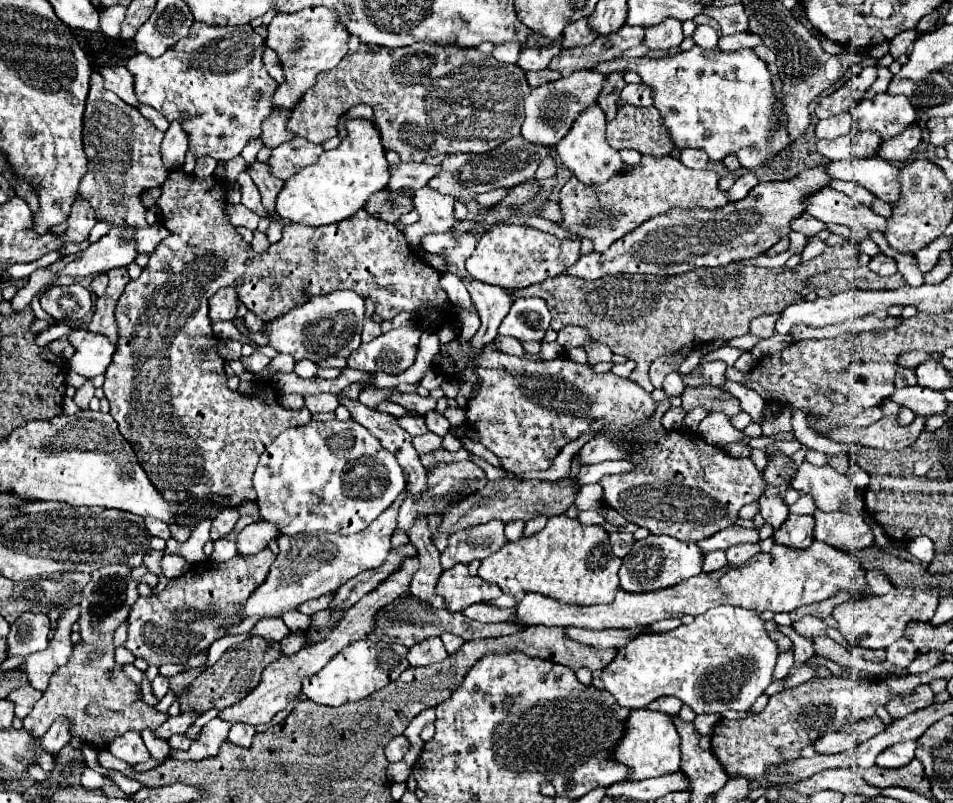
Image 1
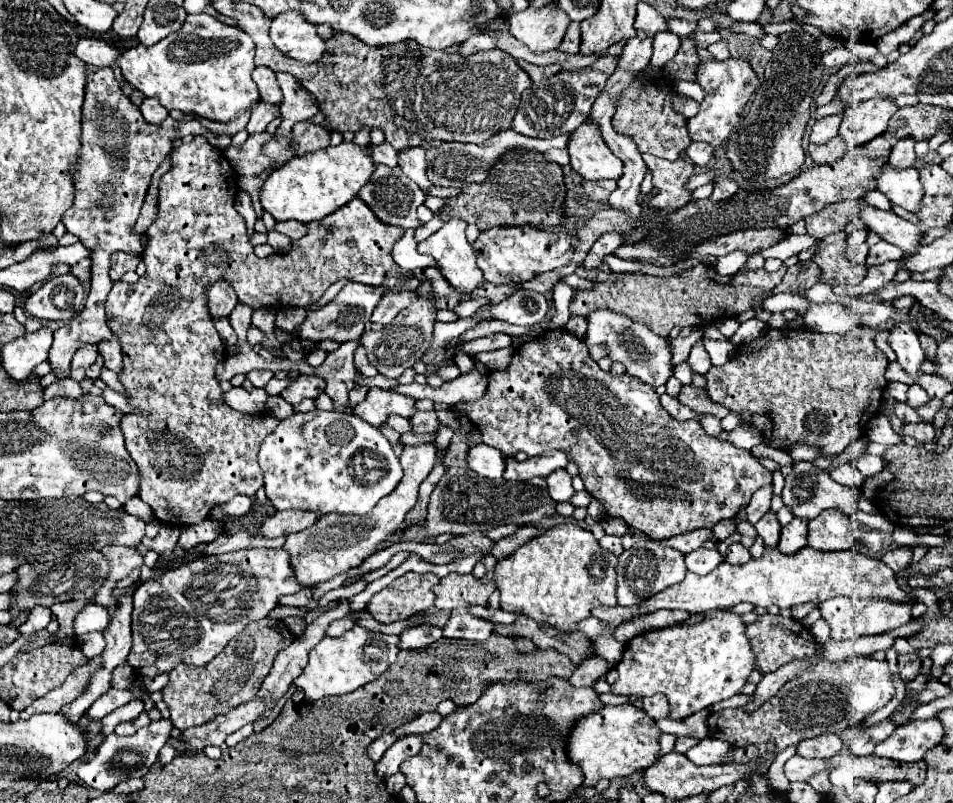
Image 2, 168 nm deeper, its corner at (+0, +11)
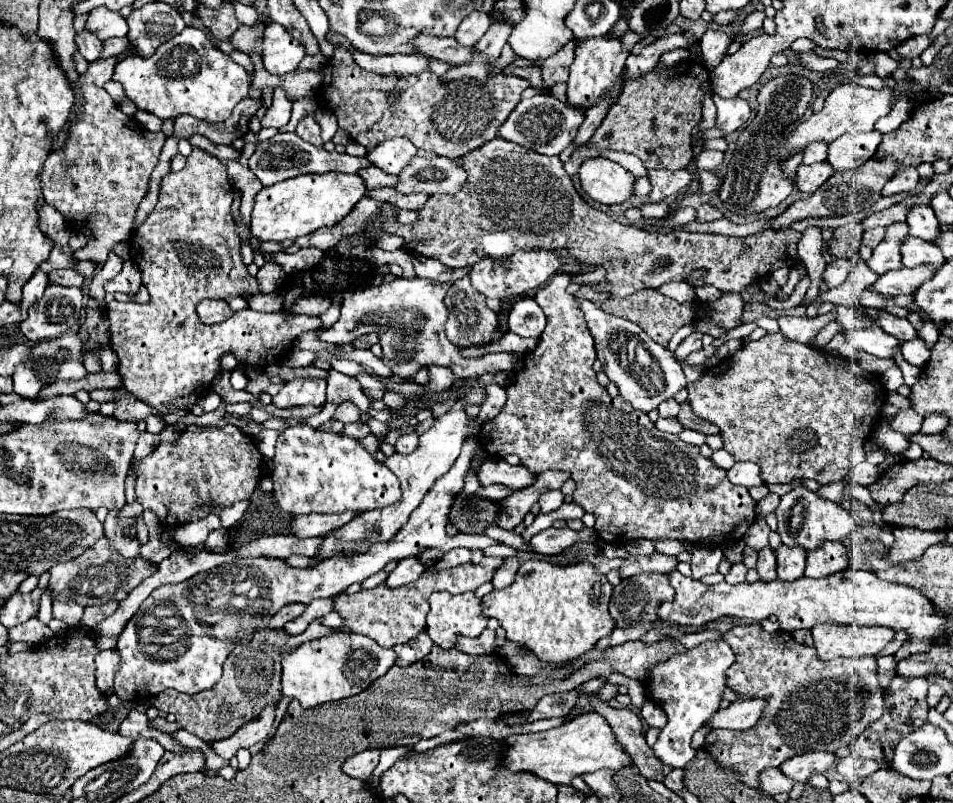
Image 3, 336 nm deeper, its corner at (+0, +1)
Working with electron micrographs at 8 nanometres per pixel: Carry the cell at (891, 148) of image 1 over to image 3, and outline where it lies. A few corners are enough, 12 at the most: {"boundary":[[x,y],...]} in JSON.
{"boundary":[[904,167],[882,195],[912,191],[920,181],[914,167]]}

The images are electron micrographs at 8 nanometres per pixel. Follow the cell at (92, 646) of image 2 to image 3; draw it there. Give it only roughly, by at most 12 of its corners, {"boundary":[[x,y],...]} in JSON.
{"boundary":[[116,649],[96,657],[96,685],[106,691],[114,687],[120,667]]}

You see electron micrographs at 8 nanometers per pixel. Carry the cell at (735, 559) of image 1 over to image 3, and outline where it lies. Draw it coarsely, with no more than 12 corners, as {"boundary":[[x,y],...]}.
{"boundary":[[744,563],[732,565],[730,573],[724,577],[726,583],[738,585],[746,579]]}

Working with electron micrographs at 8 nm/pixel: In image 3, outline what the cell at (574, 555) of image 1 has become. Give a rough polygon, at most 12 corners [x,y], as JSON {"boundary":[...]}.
{"boundary":[[530,559],[484,615],[564,665],[614,631],[590,563]]}

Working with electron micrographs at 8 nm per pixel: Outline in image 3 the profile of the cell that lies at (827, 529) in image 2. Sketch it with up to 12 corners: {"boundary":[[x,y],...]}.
{"boundary":[[826,543],[806,557],[806,577],[820,579],[848,567],[846,547]]}

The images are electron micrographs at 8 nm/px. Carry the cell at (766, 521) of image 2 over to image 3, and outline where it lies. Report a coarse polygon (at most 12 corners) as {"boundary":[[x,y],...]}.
{"boundary":[[770,547],[758,553],[760,581],[776,579],[776,555]]}

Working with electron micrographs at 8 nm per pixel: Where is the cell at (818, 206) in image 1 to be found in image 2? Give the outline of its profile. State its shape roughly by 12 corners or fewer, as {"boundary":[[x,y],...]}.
{"boundary":[[874,205],[858,219],[904,253],[922,239],[918,227],[894,211]]}

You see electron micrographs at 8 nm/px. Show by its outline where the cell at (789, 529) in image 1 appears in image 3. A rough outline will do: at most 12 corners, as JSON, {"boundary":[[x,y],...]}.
{"boundary":[[776,551],[778,579],[796,581],[804,575],[806,551]]}

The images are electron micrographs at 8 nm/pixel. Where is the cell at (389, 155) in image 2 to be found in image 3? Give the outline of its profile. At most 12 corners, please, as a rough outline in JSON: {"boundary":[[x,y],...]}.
{"boundary":[[278,133],[248,159],[270,185],[304,173],[356,173],[366,159]]}

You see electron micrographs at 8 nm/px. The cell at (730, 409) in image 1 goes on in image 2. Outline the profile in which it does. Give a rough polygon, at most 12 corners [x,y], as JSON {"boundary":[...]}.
{"boundary":[[684,385],[678,401],[694,413],[726,417],[730,409],[710,401],[706,389]]}

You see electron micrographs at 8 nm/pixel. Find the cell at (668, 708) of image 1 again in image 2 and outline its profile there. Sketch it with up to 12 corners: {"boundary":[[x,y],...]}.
{"boundary":[[664,695],[642,699],[652,719],[668,717],[670,703]]}

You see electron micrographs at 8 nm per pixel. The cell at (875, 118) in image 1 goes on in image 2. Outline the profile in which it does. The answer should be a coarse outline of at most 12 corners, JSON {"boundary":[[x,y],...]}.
{"boundary":[[874,97],[842,115],[850,147],[882,135],[898,111],[890,97]]}

